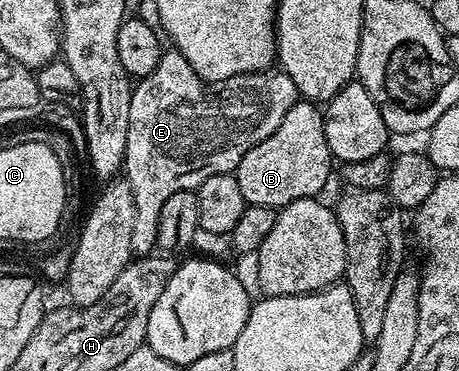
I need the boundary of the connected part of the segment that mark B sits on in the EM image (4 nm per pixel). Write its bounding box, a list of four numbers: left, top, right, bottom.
[235,101,335,209]

